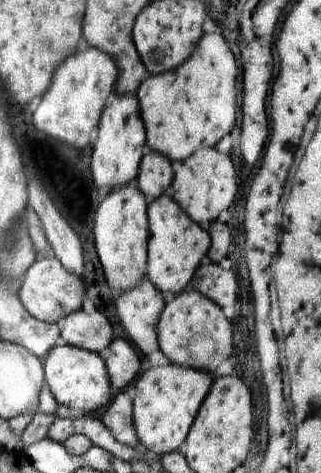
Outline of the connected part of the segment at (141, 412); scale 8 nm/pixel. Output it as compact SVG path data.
M170 363L149 368L134 383L133 427L138 443L157 457L183 449L191 424L212 386L213 375Z

